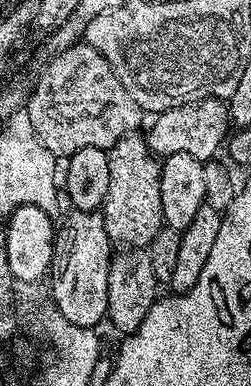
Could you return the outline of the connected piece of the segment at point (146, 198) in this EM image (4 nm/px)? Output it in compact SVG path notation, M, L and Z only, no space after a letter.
M138 135L121 137L118 144L109 150L110 162L108 163L108 195L104 199L100 210L106 219L106 230L111 242L118 241L127 250L142 251L150 246L152 239L164 228L162 208L160 207L160 165L153 156L148 155L148 150L143 138Z

